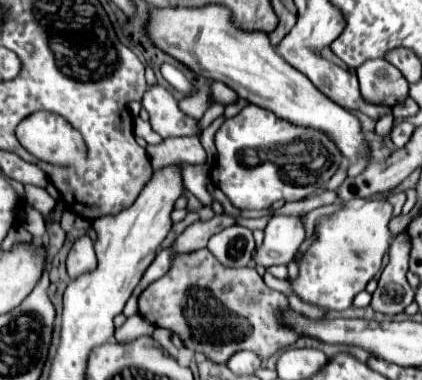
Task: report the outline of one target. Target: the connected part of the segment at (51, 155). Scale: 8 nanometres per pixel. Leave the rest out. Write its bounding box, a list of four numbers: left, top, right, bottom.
[16,111,86,165]

